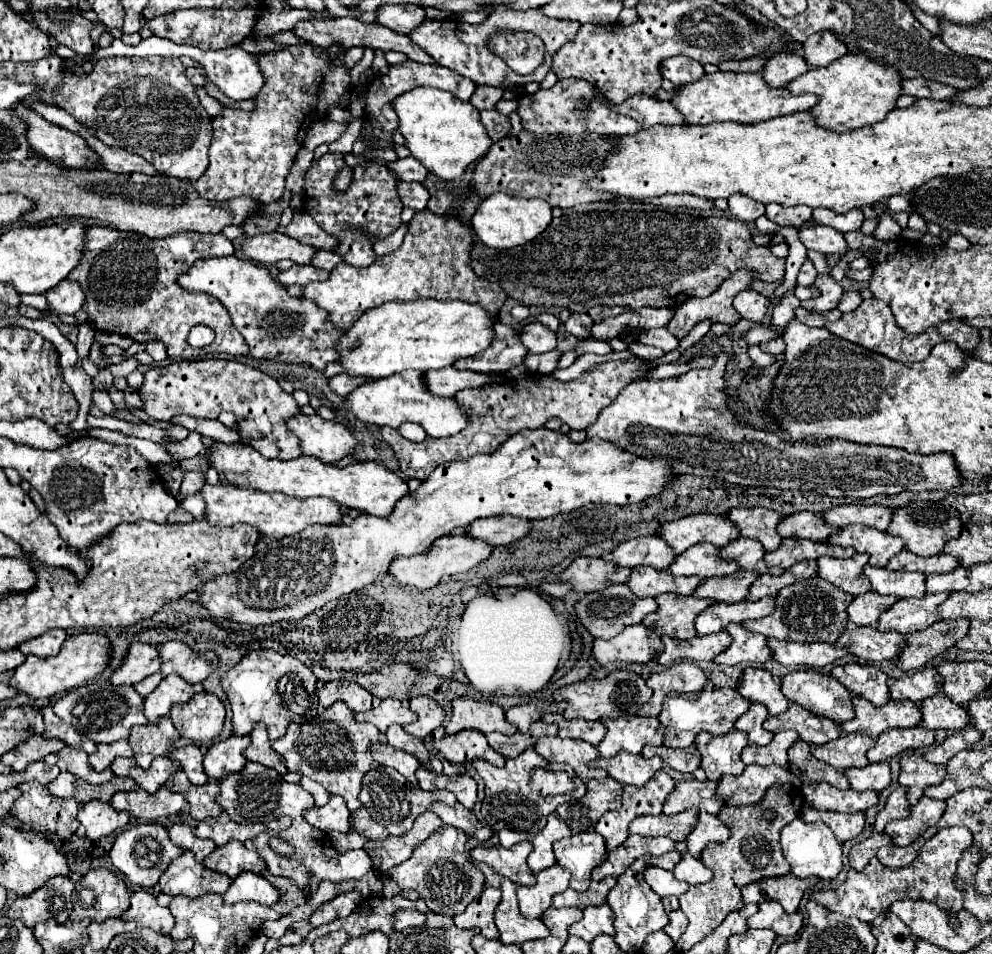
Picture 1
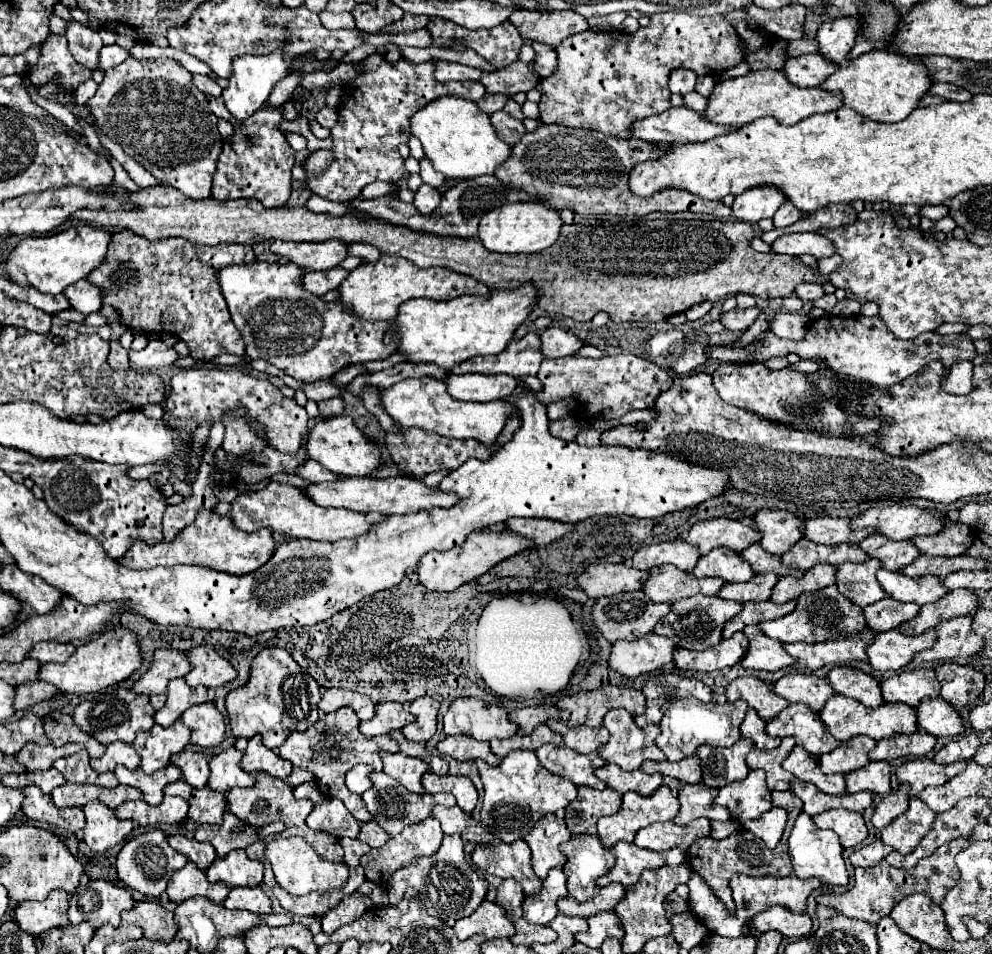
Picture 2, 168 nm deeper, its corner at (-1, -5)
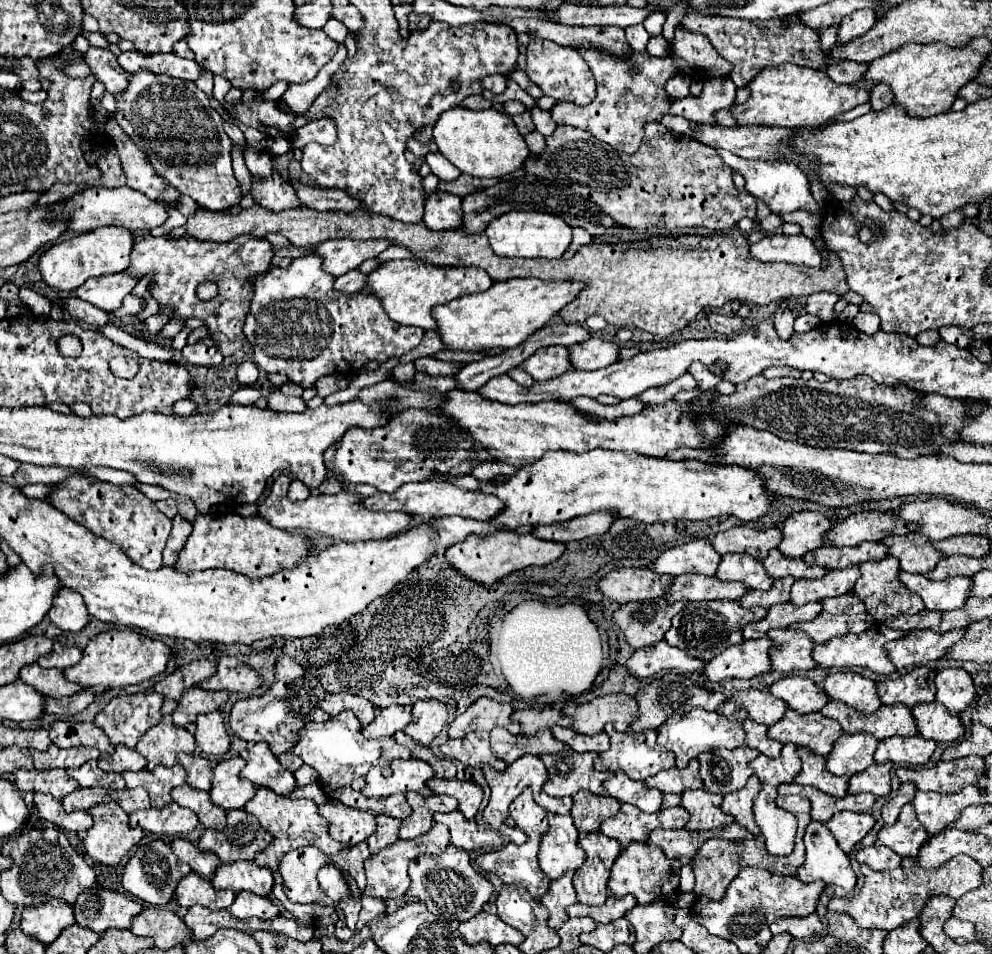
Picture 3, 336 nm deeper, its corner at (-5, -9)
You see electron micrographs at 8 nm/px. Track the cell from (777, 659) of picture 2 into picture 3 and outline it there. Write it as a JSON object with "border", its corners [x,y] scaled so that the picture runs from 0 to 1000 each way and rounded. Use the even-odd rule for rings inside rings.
{"border":[[[783,658],[783,660],[775,660],[773,667],[781,669],[781,673],[785,675],[785,679],[777,681],[779,702],[787,706],[797,706],[803,702],[824,700],[824,694],[818,688],[822,675],[809,660]]]}

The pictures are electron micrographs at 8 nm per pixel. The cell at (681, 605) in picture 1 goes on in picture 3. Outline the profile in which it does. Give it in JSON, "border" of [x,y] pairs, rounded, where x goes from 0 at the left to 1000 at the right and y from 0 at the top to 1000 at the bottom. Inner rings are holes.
{"border":[[[727,629],[727,631],[695,631],[680,648],[676,658],[670,665],[670,671],[676,677],[682,677],[686,681],[691,681],[695,688],[707,690],[711,694],[719,692],[723,686],[727,686],[729,681],[733,681],[735,677],[747,675],[749,673],[749,658],[755,652],[763,652],[769,650],[773,646],[771,637],[749,637],[745,631],[735,631],[735,629]]]}

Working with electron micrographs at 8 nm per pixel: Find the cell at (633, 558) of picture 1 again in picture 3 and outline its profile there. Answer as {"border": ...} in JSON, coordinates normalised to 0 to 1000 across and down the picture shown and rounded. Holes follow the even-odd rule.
{"border":[[[707,564],[695,570],[670,577],[660,589],[660,600],[678,602],[678,604],[684,604],[684,602],[721,604],[725,589],[727,589],[727,583],[721,579],[719,570]]]}

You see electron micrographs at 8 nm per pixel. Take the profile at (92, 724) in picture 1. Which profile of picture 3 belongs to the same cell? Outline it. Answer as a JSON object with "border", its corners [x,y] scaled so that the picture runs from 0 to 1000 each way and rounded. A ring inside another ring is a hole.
{"border":[[[140,725],[140,727],[124,727],[114,732],[98,751],[96,751],[96,759],[100,763],[104,763],[104,767],[108,769],[110,778],[114,782],[118,780],[126,780],[130,784],[136,784],[138,776],[150,765],[154,763],[160,755],[162,755],[162,738],[164,738],[164,730],[158,725]]]}

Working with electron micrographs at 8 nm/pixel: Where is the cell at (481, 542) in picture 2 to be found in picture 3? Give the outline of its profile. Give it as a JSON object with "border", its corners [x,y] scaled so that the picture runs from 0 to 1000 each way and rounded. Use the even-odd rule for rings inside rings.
{"border":[[[505,553],[493,562],[473,560],[467,568],[451,574],[451,585],[471,606],[489,610],[493,614],[493,612],[513,604],[519,597],[527,597],[532,593],[551,593],[551,591],[559,589],[568,579],[570,579],[570,570],[566,570],[566,568],[551,568],[551,566],[537,564],[537,560],[521,560],[517,556]]]}

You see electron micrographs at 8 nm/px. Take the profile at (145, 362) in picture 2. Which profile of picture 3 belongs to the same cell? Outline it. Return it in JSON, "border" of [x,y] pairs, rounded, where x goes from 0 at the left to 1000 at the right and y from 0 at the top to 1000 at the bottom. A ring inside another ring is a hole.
{"border":[[[195,361],[195,363],[186,363],[182,367],[182,373],[184,373],[184,379],[193,382],[193,384],[207,384],[207,386],[213,386],[213,384],[221,384],[225,379],[225,371],[217,365],[217,363],[207,363],[207,361]]]}

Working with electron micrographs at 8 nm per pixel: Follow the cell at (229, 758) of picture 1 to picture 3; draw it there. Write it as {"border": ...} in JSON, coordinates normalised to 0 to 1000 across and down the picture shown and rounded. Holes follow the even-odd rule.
{"border":[[[233,795],[215,807],[215,826],[213,826],[213,841],[227,847],[245,847],[259,830],[259,826],[253,820],[247,820],[241,816],[241,809],[245,807],[247,797],[245,795]]]}

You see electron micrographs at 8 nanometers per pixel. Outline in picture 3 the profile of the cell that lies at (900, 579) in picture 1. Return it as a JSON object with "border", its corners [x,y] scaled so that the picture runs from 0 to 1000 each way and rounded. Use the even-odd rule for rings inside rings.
{"border":[[[906,600],[906,606],[908,610],[912,610],[912,614],[916,614],[916,618],[922,618],[922,623],[928,625],[932,637],[947,642],[969,637],[973,629],[979,625],[979,614],[981,614],[981,608],[975,604],[963,604],[963,606],[953,606],[949,610],[941,610],[934,608],[930,602]]]}

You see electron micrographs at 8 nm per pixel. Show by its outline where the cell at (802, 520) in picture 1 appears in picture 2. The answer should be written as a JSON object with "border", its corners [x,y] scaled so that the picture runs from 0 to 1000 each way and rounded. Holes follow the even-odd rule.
{"border":[[[818,543],[811,547],[809,564],[820,566],[822,570],[844,572],[850,568],[868,568],[872,562],[880,560],[880,556],[858,556],[856,543]]]}

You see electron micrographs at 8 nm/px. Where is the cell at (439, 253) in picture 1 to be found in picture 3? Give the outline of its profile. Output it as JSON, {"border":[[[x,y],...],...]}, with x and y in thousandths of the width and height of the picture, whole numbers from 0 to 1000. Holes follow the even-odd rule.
{"border":[[[420,270],[416,273],[392,273],[386,275],[378,285],[372,287],[370,302],[386,317],[390,329],[410,342],[422,342],[426,346],[441,346],[441,338],[436,333],[436,321],[451,319],[459,312],[465,312],[469,308],[479,308],[493,304],[497,294],[493,287],[479,279],[455,279],[455,281],[443,281],[430,275],[424,275]]]}

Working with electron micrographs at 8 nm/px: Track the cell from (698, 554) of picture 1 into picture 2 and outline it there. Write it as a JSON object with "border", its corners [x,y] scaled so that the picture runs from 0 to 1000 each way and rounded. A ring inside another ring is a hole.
{"border":[[[719,574],[715,581],[707,583],[703,593],[697,597],[699,606],[729,606],[731,610],[753,610],[759,606],[759,597],[747,583],[735,574]]]}

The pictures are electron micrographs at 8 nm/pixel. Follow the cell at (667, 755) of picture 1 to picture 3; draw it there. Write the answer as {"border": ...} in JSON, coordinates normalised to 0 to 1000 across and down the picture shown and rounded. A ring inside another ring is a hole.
{"border":[[[695,797],[695,801],[691,805],[666,807],[664,811],[652,816],[650,822],[654,826],[662,826],[664,830],[678,830],[678,832],[709,826],[709,818],[705,813],[705,799]]]}

